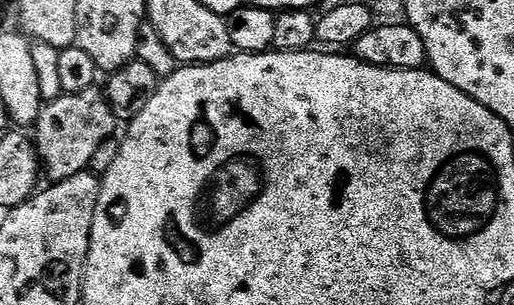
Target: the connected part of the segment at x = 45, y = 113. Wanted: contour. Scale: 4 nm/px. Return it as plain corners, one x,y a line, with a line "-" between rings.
94,88
78,94
62,94
61,97
48,103
42,109
35,127
35,145
43,163
44,173
50,174
50,179
53,182
61,182
64,178
76,178
84,175
89,170
95,152
99,152
99,144
114,137
116,130
113,129
119,126
119,120
113,114
108,97
102,91
100,94
99,91
100,89

